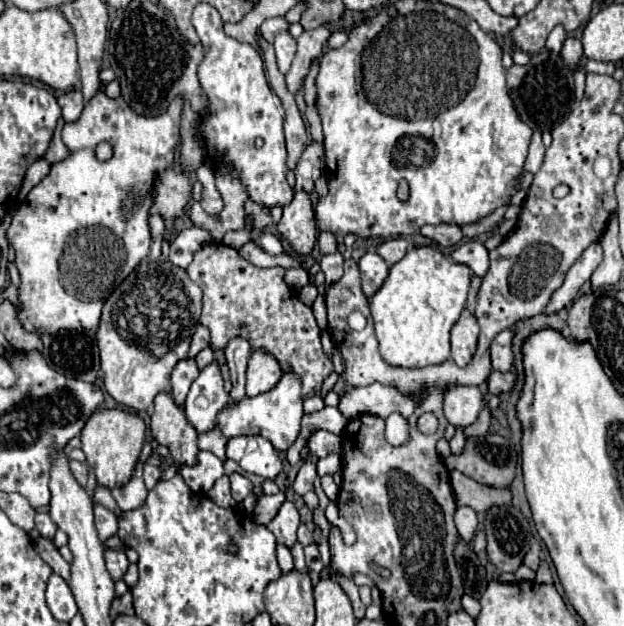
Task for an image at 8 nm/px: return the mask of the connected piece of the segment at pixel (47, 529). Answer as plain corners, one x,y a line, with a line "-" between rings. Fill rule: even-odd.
37,513
37,517
35,517
35,527
37,527
37,531
41,533
41,537
45,537
45,539
53,539
53,535
55,535
55,531
57,531
57,525
53,525
49,513

